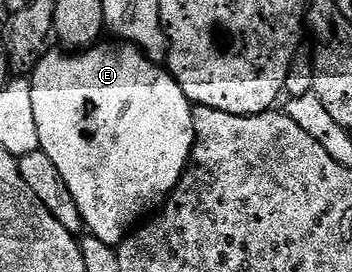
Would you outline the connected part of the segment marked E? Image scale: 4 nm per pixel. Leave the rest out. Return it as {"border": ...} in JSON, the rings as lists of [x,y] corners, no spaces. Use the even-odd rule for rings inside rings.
{"border":[[[96,45],[78,53],[48,50],[47,54],[39,60],[34,71],[30,72],[29,82],[33,97],[33,121],[37,121],[39,150],[47,154],[49,161],[53,161],[53,165],[57,165],[61,177],[65,177],[65,185],[69,185],[69,193],[73,193],[73,201],[77,201],[77,209],[81,209],[83,225],[89,235],[103,241],[107,246],[118,248],[119,244],[135,230],[140,220],[158,212],[159,208],[167,202],[167,198],[175,192],[175,186],[183,180],[183,172],[187,170],[191,161],[191,150],[195,148],[195,126],[193,125],[193,104],[187,100],[181,85],[171,76],[170,71],[164,69],[160,64],[152,63],[138,47],[130,45],[103,46]]]}

